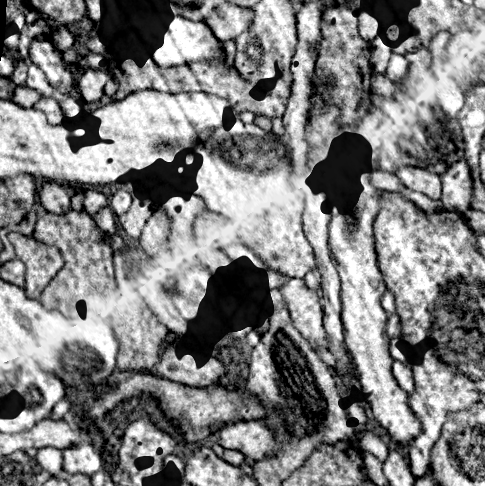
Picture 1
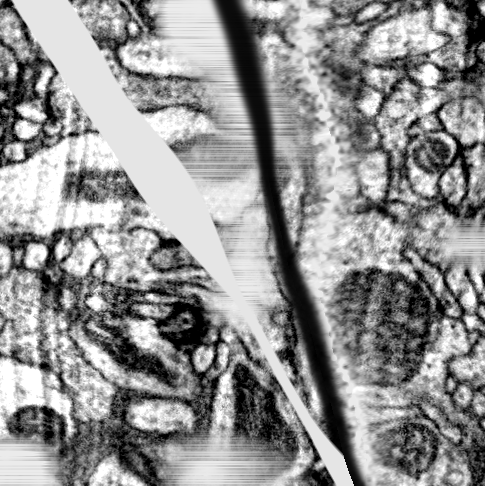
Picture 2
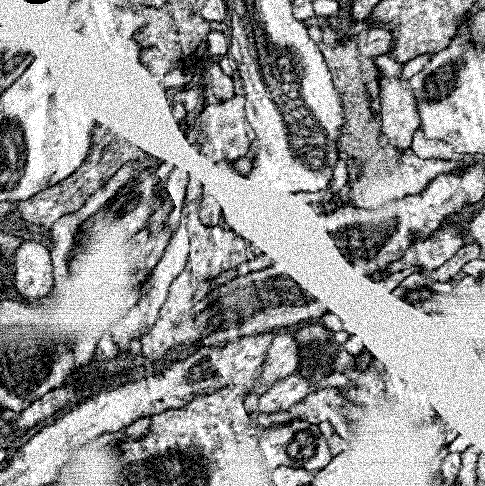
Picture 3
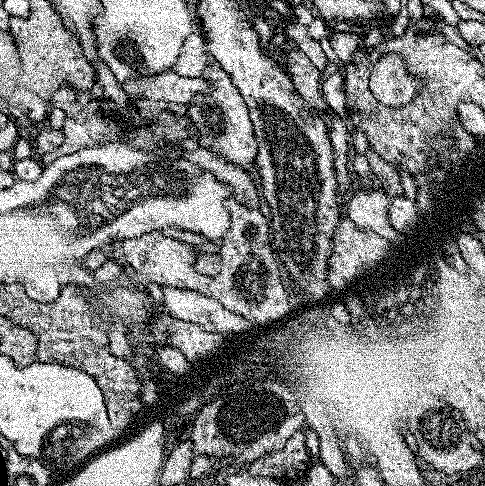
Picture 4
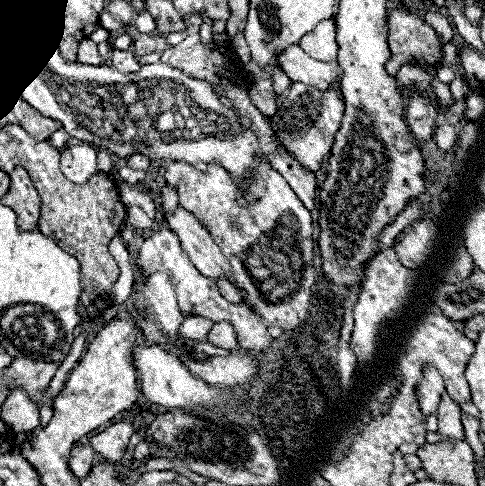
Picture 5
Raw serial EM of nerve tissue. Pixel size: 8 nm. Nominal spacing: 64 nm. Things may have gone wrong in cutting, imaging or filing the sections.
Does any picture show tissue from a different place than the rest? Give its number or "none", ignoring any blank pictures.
none

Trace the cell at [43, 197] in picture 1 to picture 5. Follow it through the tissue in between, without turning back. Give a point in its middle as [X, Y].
[77, 163]

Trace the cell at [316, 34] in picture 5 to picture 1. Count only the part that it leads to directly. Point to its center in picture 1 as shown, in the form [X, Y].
[229, 22]

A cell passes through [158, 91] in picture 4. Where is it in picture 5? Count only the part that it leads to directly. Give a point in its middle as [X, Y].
[299, 67]

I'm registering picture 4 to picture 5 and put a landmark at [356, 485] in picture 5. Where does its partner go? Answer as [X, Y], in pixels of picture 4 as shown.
[458, 392]

